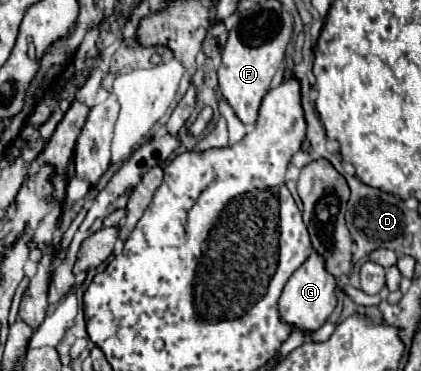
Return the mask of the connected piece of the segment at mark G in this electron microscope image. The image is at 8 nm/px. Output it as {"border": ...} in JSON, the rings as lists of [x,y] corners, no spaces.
{"border":[[[313,252],[307,258],[307,262],[287,282],[287,286],[281,294],[281,300],[279,300],[279,316],[283,322],[293,326],[295,330],[301,330],[307,336],[311,336],[315,330],[319,330],[327,322],[327,318],[335,310],[335,304],[337,304],[335,278],[331,278],[331,274],[327,274],[327,270],[323,270],[323,258],[319,258],[319,254]]]}

